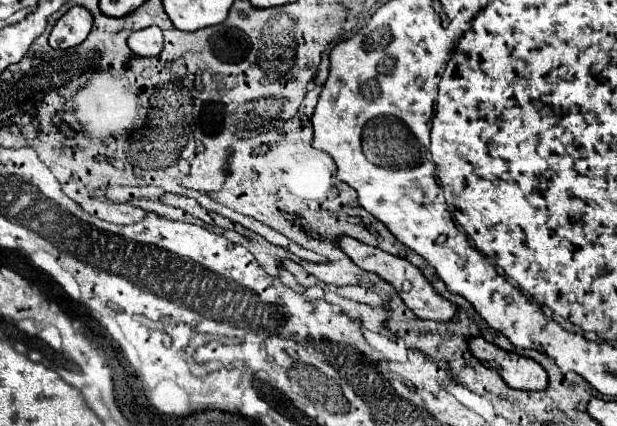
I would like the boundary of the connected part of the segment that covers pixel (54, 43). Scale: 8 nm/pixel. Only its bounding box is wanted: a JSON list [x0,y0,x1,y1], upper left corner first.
[49,6,93,50]

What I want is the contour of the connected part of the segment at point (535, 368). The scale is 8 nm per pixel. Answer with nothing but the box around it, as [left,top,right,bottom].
[469,338,549,392]

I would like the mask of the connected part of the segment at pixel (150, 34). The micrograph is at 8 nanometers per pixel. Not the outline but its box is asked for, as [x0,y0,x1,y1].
[129,26,163,56]

